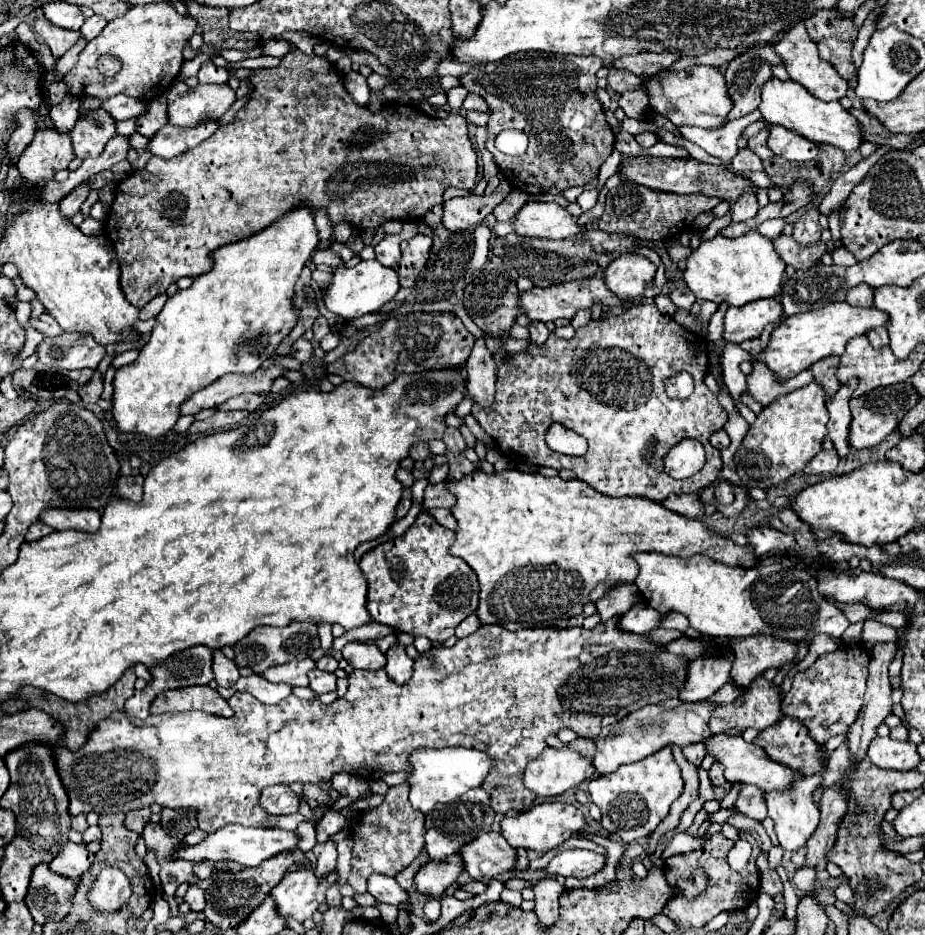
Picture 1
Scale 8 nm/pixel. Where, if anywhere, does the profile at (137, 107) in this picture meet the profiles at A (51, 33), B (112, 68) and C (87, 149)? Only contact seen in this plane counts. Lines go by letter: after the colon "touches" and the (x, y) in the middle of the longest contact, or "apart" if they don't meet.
A: apart
B: apart
C: touches (108, 113)

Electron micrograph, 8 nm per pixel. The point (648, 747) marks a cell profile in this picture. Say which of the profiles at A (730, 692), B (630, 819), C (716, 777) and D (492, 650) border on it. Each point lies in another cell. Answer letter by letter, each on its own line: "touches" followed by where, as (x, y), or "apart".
A: touches (708, 701)
B: touches (637, 760)
C: apart
D: touches (624, 716)

